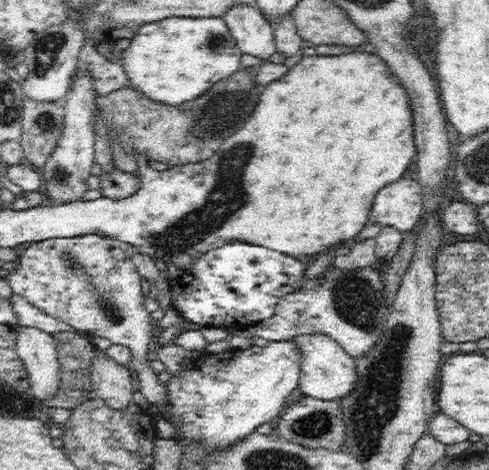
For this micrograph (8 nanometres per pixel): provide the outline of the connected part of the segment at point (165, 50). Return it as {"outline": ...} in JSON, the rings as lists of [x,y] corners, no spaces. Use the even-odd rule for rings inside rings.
{"outline":[[[171,16],[157,22],[140,27],[138,34],[132,39],[129,48],[122,54],[122,64],[129,85],[139,88],[149,98],[167,104],[181,104],[199,98],[209,90],[215,82],[231,76],[241,68],[241,51],[237,49],[235,38],[228,29],[223,17],[183,17]]]}

